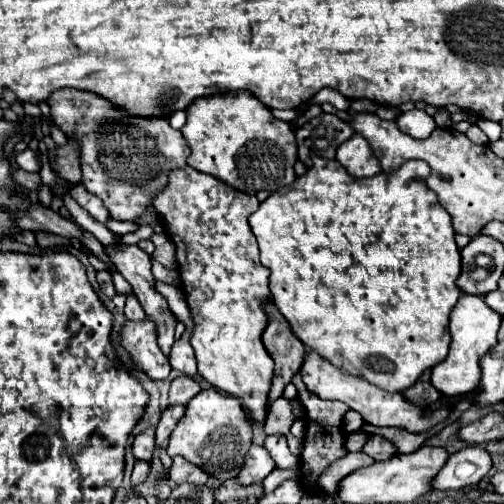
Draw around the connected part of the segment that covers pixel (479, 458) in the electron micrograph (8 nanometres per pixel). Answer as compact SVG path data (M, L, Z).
M477 445L463 447L461 451L453 453L449 461L443 465L441 473L433 479L433 489L463 489L477 485L487 471L491 469L491 455Z

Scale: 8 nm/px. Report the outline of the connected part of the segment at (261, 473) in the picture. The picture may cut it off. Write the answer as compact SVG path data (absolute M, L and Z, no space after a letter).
M251 445L247 457L245 457L245 465L241 469L241 473L237 475L237 479L243 485L251 485L251 483L259 483L263 481L271 471L275 469L275 461L271 459L271 455L267 453L265 447L259 445Z

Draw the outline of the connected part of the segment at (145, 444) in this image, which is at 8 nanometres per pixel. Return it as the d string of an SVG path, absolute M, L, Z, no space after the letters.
M147 429L133 441L133 457L137 461L151 463L153 461L153 451L155 451L155 429Z

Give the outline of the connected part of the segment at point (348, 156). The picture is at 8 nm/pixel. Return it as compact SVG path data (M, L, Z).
M357 133L349 141L345 141L345 145L341 145L341 149L337 149L337 161L357 179L373 177L381 171L381 165L377 161L377 157L373 155L369 143L365 141L365 137L361 137Z

